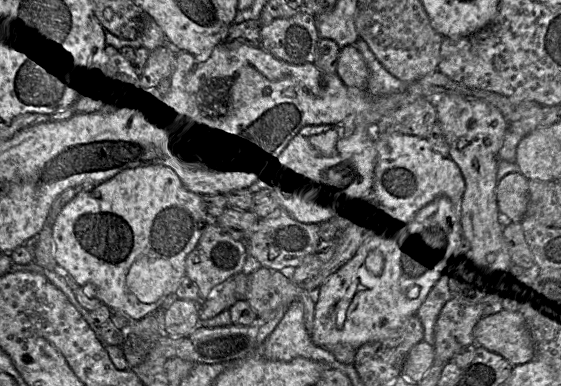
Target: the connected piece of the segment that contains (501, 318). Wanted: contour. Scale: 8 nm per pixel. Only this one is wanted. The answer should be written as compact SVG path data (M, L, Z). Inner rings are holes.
M500 308L483 316L474 326L477 346L497 353L513 366L534 359L534 343L529 329L517 310Z

